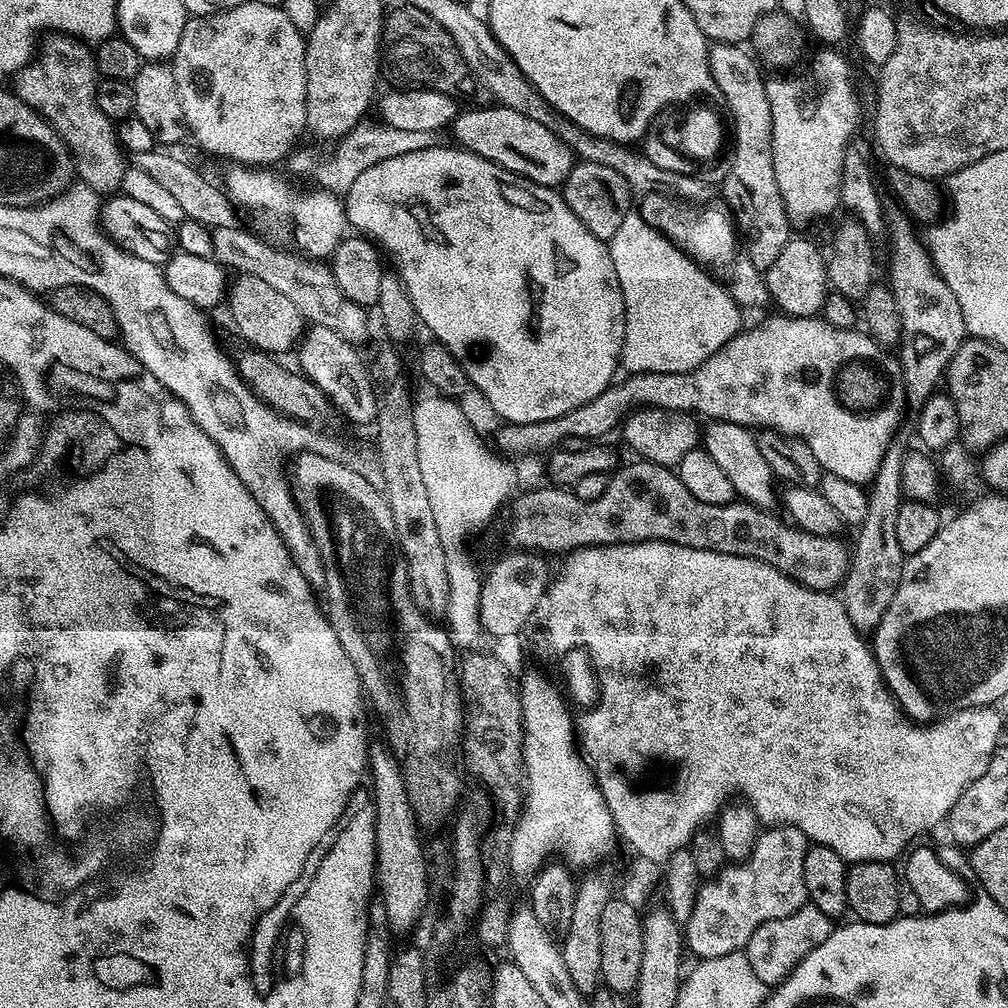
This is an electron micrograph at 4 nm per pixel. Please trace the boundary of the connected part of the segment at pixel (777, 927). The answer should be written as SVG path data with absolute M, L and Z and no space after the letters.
M810 903L803 904L794 914L786 914L786 918L774 918L770 922L762 922L744 945L742 951L744 957L750 962L750 970L766 986L775 986L785 980L797 966L803 962L810 953L826 938L830 938L834 927L833 917L822 914Z

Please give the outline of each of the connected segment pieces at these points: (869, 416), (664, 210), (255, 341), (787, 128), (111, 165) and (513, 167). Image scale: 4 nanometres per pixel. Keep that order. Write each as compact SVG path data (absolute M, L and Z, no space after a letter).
M775 314L769 320L764 320L761 324L756 324L753 328L745 327L737 332L734 339L726 342L726 346L719 348L715 354L706 362L702 362L692 372L637 372L621 379L624 388L613 382L608 385L612 392L624 392L624 408L620 408L620 400L616 400L616 418L623 421L629 412L637 406L642 408L661 408L662 410L678 410L695 414L697 417L707 418L709 421L721 420L722 422L734 422L741 424L744 428L753 430L771 430L778 432L782 436L791 436L794 440L801 440L808 452L814 454L814 458L820 463L821 469L827 475L846 478L846 482L854 482L861 486L867 485L876 477L876 471L880 469L882 458L891 444L891 440L897 429L900 428L902 421L906 416L906 407L904 401L903 379L898 371L898 364L895 359L892 360L887 351L881 348L867 331L853 330L851 328L835 328L830 326L824 319L816 316L785 316Z
M666 192L648 193L638 202L639 214L647 225L662 233L696 263L708 268L715 266L715 269L720 270L734 258L738 249L738 234L731 215L714 207L695 205Z
M237 275L231 281L226 304L232 307L232 320L245 340L243 343L259 351L269 354L291 353L306 331L306 321L298 306L294 306L290 298L278 294L278 290L273 290L267 282L262 282L262 278Z
M820 50L809 68L797 76L767 77L764 89L770 102L772 119L772 161L774 178L784 199L784 209L789 221L804 224L819 216L828 216L840 204L840 179L842 162L853 143L852 135L860 124L860 104L856 101L856 88L852 85L852 72L836 50Z
M52 34L45 40L48 41L39 45L38 55L28 67L16 73L16 96L43 116L44 121L60 135L72 154L79 179L81 176L87 187L97 194L115 193L122 182L126 156L116 138L113 121L98 110L98 73L93 49L87 43L63 34Z
M497 104L490 106L457 113L450 125L450 132L456 138L455 143L467 152L476 153L479 157L510 170L529 183L555 188L563 185L572 169L574 157L559 137L561 135L509 107Z

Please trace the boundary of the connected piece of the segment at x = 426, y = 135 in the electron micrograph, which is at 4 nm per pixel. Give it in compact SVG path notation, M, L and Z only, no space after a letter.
M361 122L355 125L335 145L336 150L324 154L314 146L299 145L293 149L286 158L287 173L293 177L300 177L316 182L317 187L323 191L335 192L342 196L348 192L358 175L368 170L370 166L377 165L386 158L398 158L402 154L410 154L414 150L426 150L437 147L438 136L435 132L426 130L394 130L389 124L376 122Z

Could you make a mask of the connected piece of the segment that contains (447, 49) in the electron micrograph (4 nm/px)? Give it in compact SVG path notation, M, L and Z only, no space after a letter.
M403 3L384 17L384 29L380 35L380 67L383 79L392 83L389 85L449 94L455 93L455 88L462 87L464 79L470 76L454 38L450 38L450 34L442 30L430 14L422 14L422 10Z

